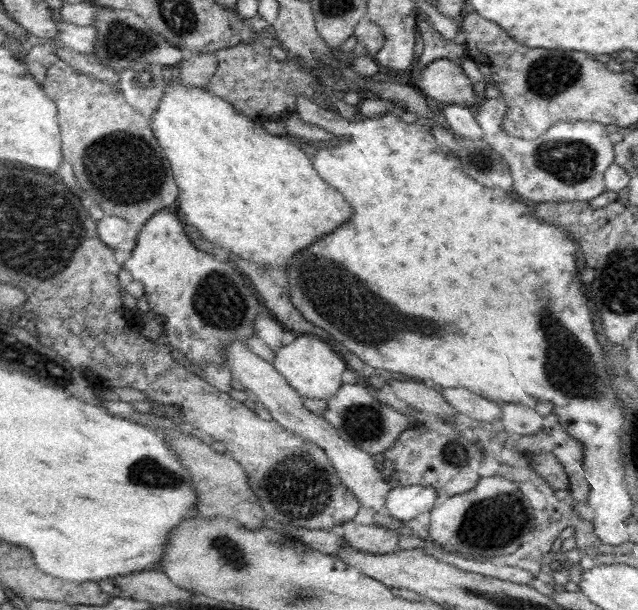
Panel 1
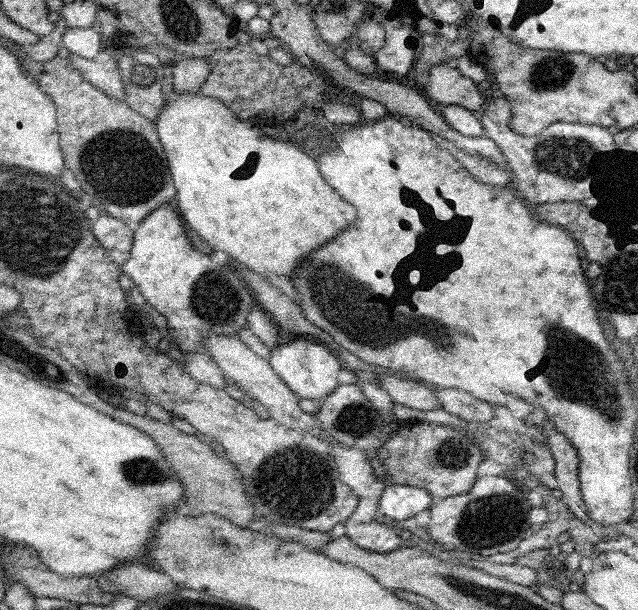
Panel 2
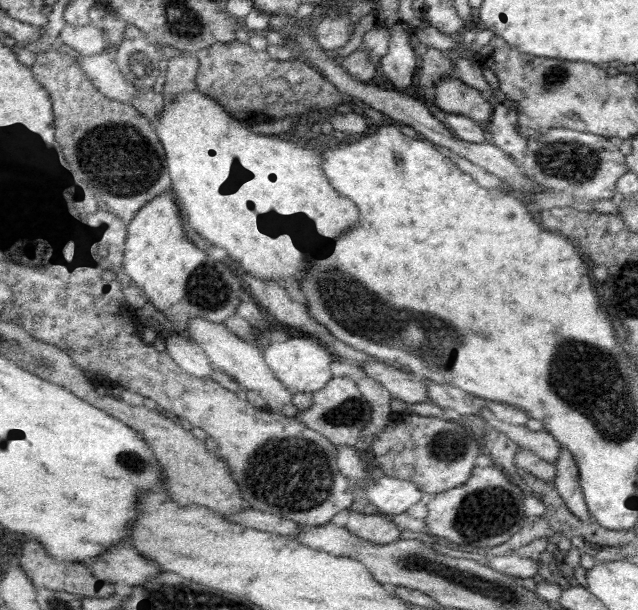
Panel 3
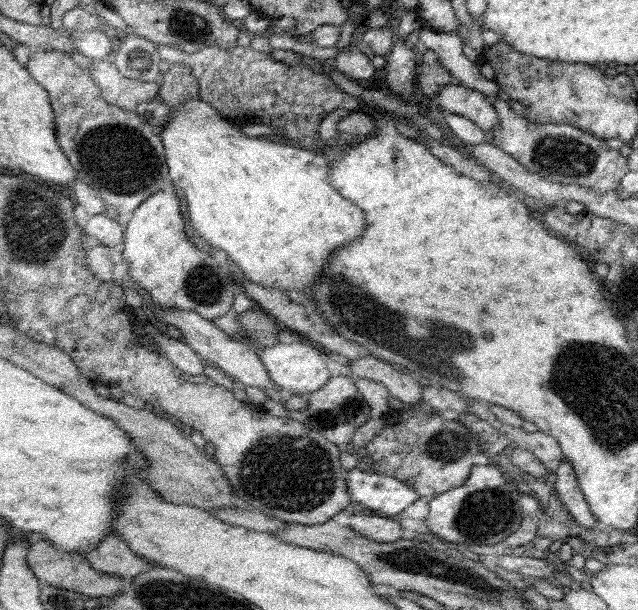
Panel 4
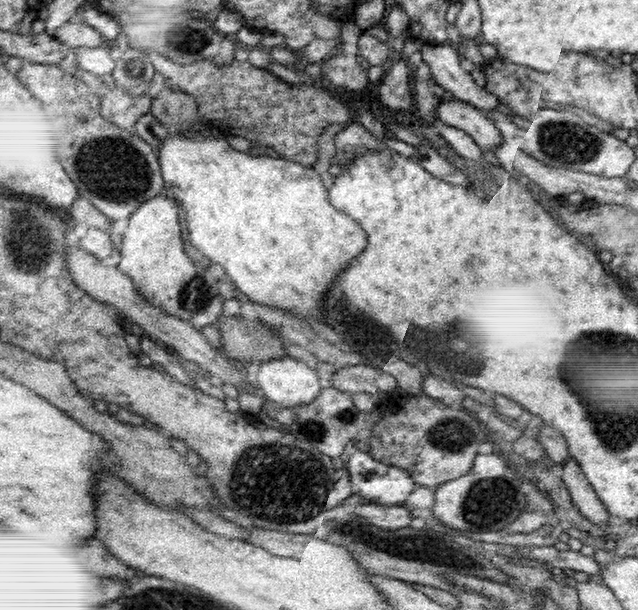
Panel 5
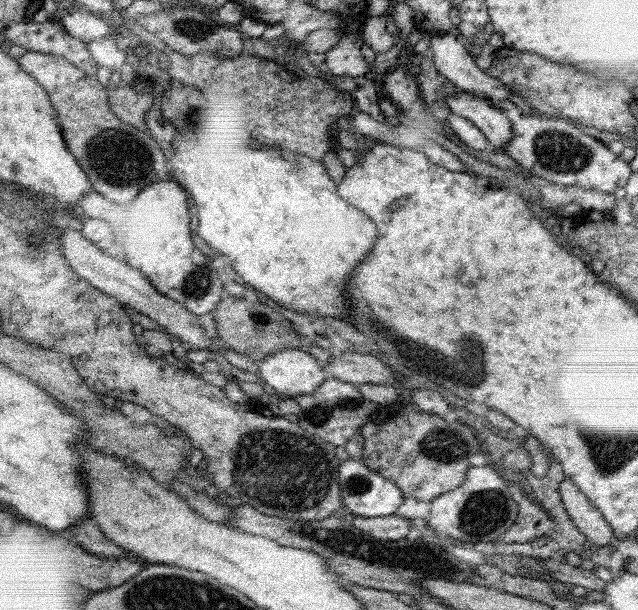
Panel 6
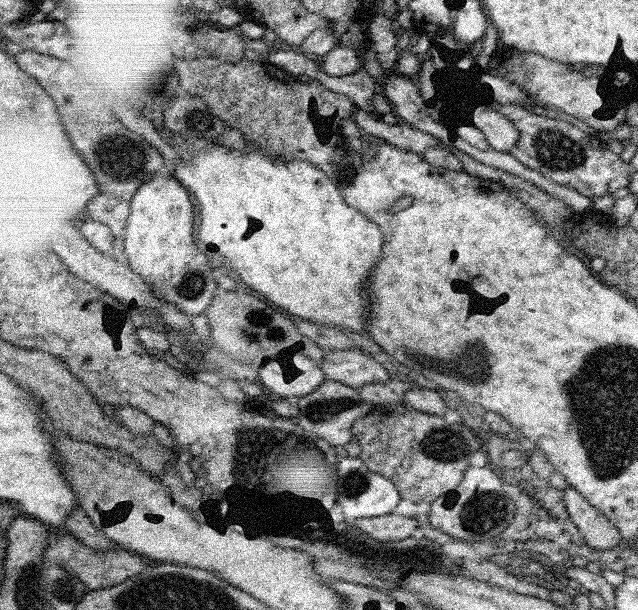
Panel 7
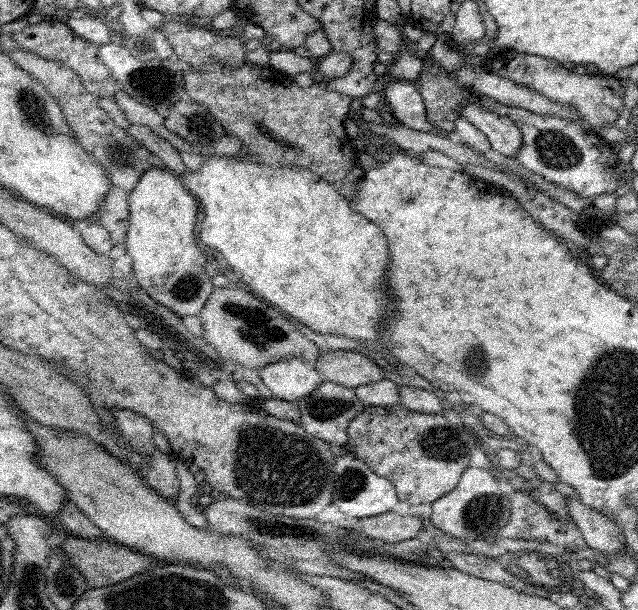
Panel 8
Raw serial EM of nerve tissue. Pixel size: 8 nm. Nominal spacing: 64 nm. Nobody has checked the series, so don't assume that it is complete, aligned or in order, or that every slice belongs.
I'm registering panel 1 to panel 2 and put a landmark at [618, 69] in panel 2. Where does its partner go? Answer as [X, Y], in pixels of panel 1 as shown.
[617, 68]

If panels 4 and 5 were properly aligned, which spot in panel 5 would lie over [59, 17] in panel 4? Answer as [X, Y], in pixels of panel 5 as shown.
[54, 29]

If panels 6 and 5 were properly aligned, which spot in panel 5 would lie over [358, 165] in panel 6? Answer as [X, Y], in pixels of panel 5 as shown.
[353, 177]

